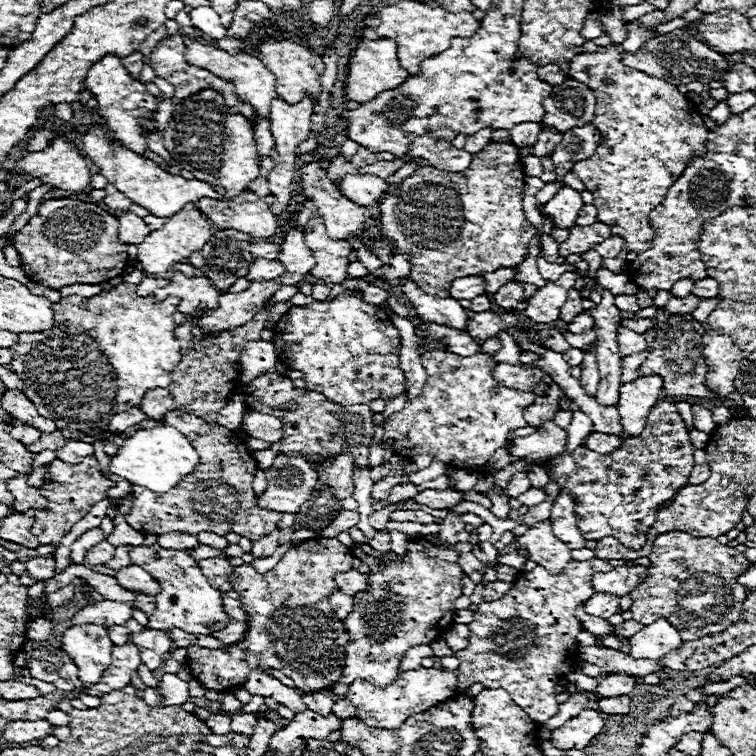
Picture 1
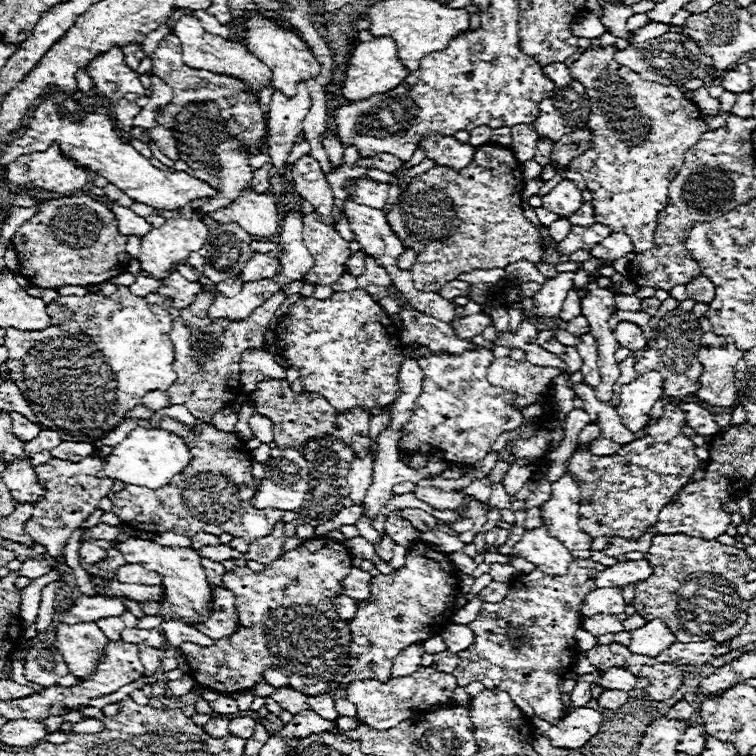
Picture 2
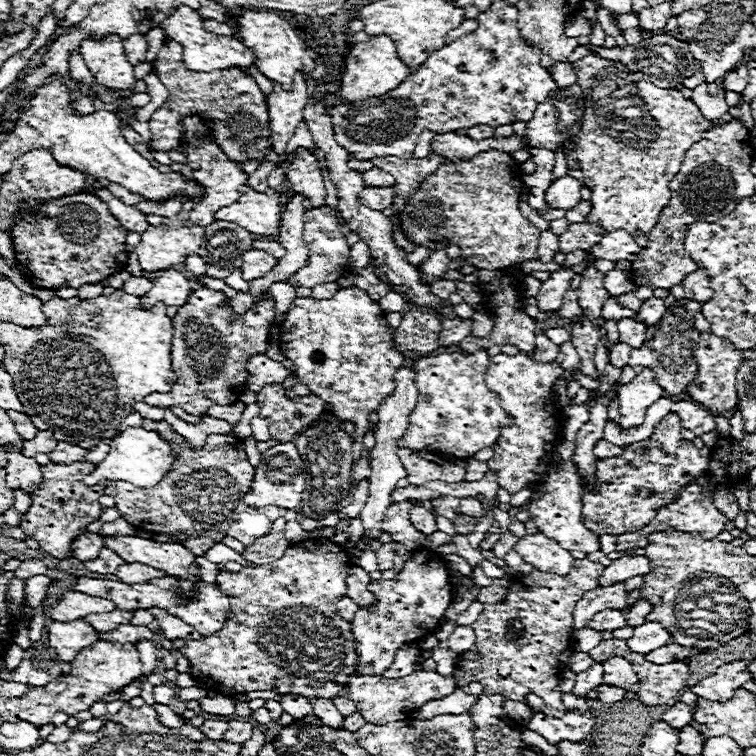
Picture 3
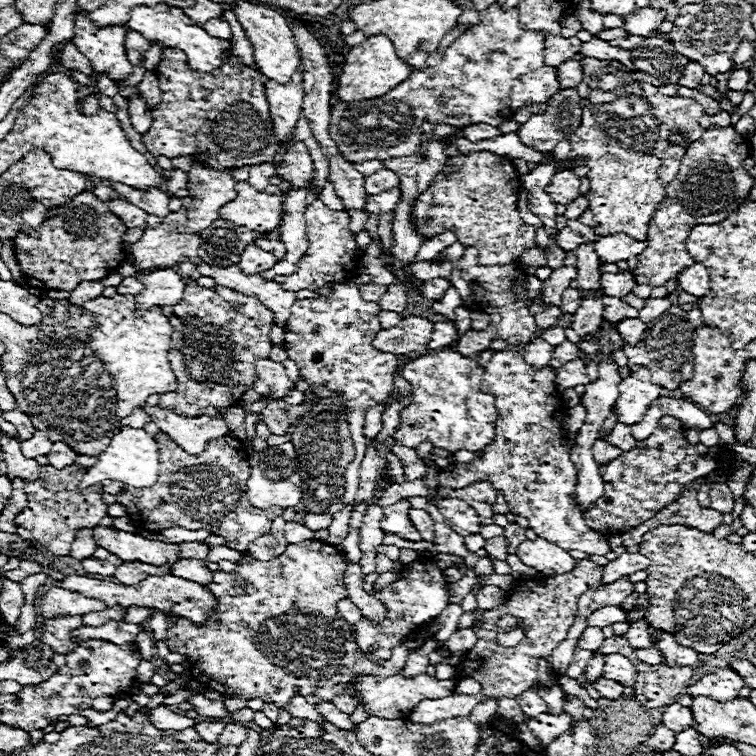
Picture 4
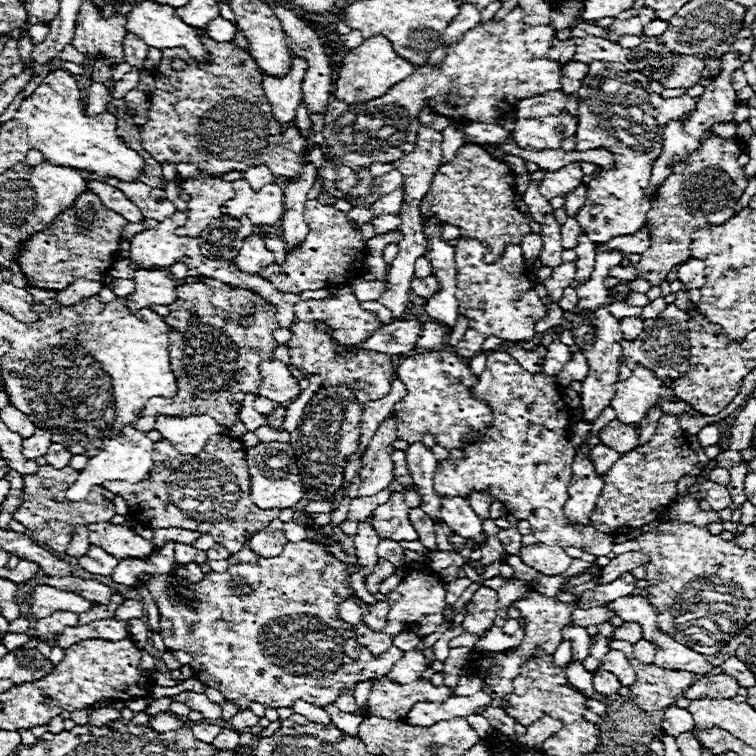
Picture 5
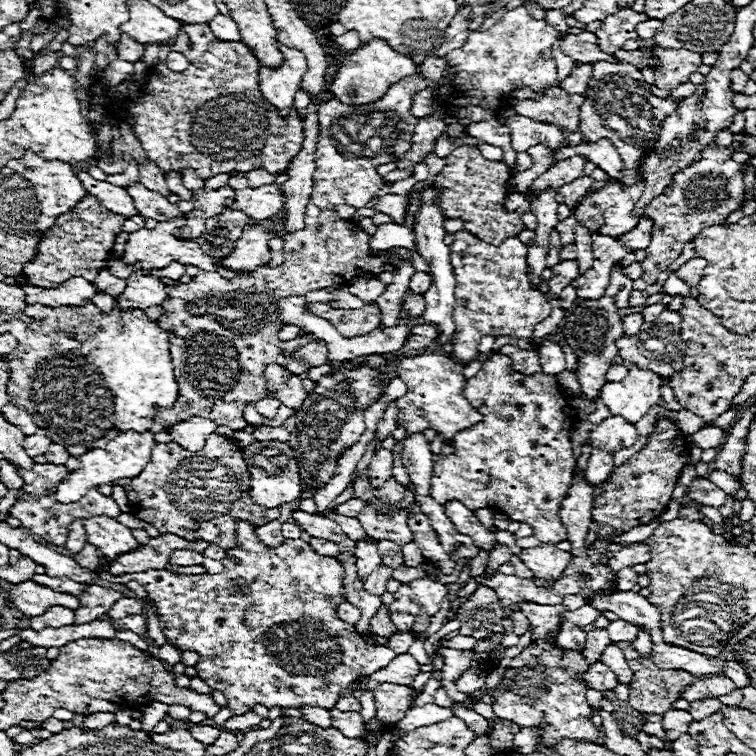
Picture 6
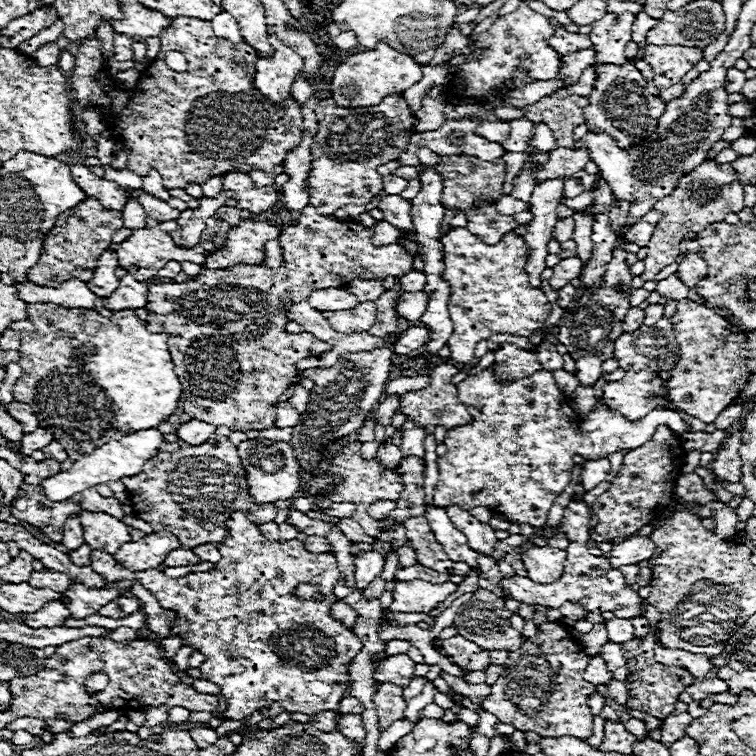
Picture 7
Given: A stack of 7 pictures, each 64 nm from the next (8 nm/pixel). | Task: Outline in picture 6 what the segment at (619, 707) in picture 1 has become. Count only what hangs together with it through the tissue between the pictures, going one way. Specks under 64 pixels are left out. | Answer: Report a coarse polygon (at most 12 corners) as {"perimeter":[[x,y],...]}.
{"perimeter":[[602,662],[584,672],[590,688],[606,692],[618,686],[616,674]]}

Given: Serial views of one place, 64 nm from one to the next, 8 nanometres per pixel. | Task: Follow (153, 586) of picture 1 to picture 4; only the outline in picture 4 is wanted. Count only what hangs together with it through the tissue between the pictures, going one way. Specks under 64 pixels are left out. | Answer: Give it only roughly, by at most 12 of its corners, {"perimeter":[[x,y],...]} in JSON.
{"perimeter":[[122,562],[114,576],[132,586],[148,576],[164,576],[168,566],[158,568],[144,562]]}

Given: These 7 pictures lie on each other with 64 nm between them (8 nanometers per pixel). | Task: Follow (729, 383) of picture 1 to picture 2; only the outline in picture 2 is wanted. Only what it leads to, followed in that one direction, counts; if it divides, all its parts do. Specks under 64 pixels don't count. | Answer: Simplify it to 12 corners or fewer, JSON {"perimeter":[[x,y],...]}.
{"perimeter":[[706,332],[696,396],[710,406],[736,402],[740,350],[732,338]]}

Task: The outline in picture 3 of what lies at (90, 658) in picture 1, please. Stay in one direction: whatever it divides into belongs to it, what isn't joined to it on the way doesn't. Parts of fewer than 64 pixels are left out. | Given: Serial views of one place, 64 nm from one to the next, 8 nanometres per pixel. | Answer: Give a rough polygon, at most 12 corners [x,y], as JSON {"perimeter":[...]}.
{"perimeter":[[86,620],[50,622],[50,646],[60,660],[92,646],[98,630]]}

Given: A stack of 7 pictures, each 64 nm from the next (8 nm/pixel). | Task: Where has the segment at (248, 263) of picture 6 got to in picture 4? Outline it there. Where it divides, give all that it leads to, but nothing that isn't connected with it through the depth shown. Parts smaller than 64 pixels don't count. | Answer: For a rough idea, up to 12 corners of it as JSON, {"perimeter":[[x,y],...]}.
{"perimeter":[[246,246],[238,266],[246,276],[262,274],[278,262],[270,252]]}

